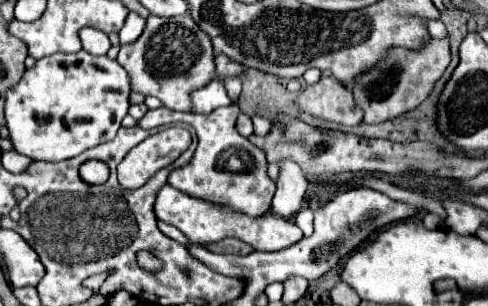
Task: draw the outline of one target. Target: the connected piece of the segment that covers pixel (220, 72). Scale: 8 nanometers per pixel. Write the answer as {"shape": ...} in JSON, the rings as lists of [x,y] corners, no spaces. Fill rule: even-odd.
{"shape":[[[217,54],[215,56],[215,78],[223,82],[225,78],[233,78],[233,76],[243,76],[243,66],[227,60],[227,56],[223,54]]]}

